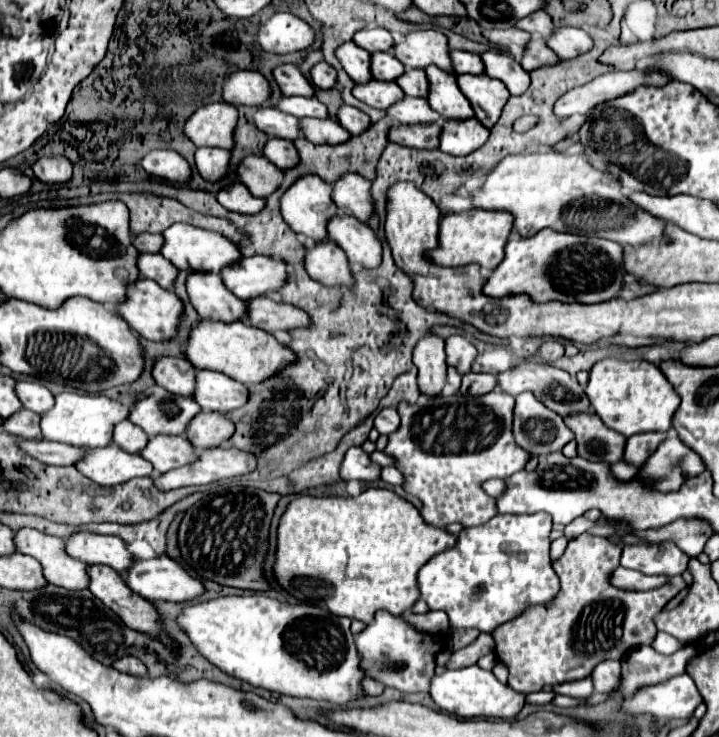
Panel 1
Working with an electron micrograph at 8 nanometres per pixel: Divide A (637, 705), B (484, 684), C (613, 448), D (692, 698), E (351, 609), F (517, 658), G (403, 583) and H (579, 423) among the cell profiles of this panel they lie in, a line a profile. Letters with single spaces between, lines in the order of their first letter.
A D
B
C H
E G
F

